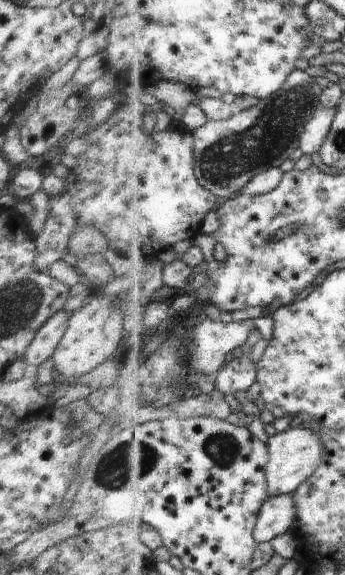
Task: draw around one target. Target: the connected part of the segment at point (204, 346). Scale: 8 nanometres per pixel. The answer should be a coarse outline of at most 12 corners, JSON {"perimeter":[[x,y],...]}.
{"perimeter":[[200,315],[193,330],[196,369],[218,373],[246,345],[254,318],[214,321]]}

